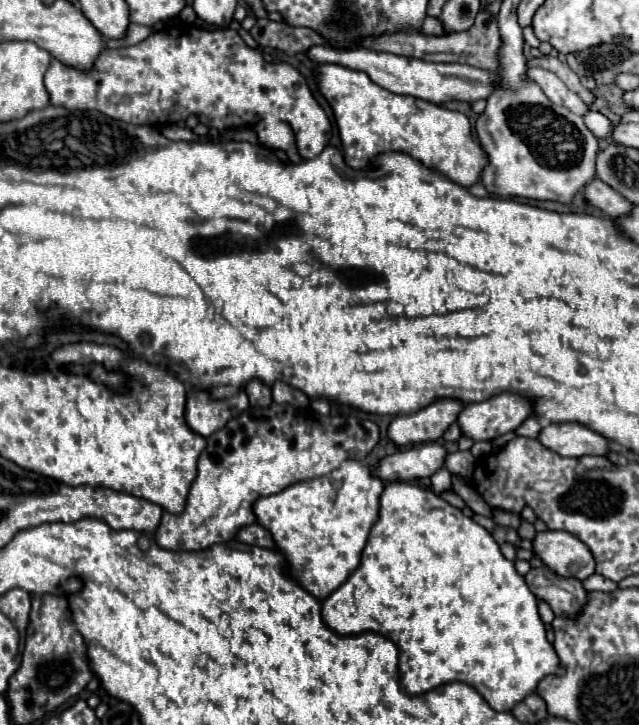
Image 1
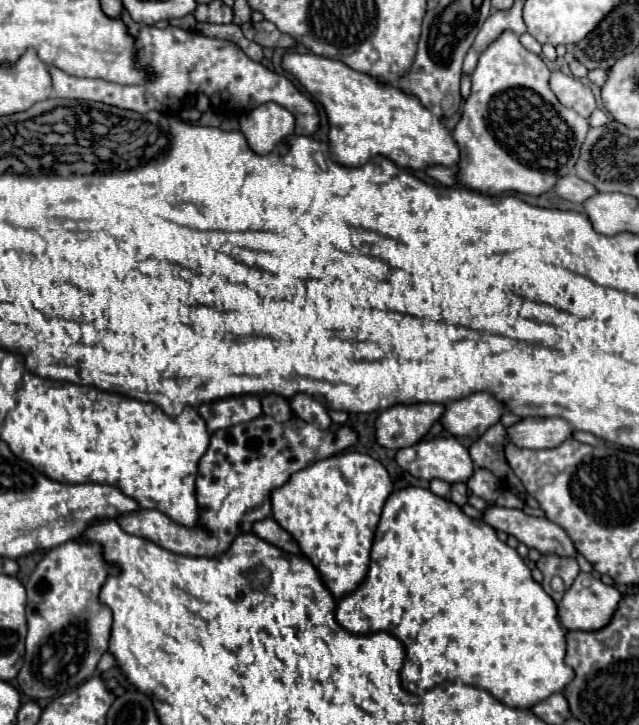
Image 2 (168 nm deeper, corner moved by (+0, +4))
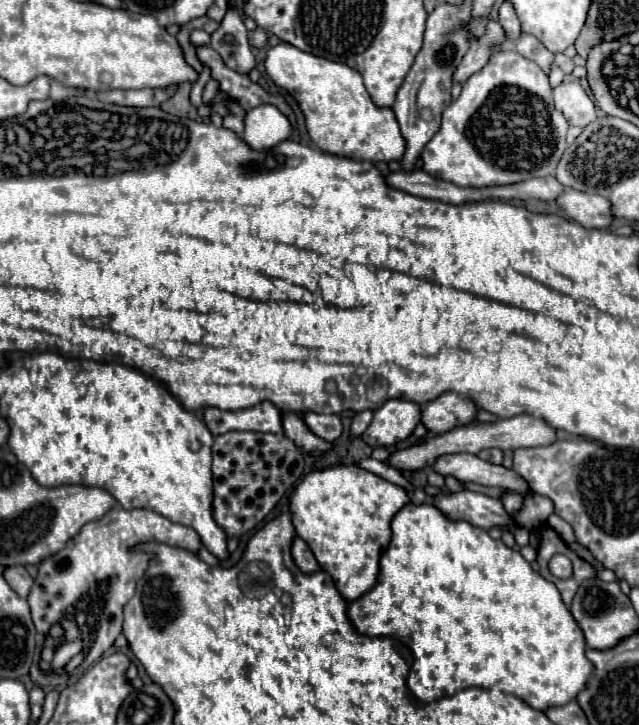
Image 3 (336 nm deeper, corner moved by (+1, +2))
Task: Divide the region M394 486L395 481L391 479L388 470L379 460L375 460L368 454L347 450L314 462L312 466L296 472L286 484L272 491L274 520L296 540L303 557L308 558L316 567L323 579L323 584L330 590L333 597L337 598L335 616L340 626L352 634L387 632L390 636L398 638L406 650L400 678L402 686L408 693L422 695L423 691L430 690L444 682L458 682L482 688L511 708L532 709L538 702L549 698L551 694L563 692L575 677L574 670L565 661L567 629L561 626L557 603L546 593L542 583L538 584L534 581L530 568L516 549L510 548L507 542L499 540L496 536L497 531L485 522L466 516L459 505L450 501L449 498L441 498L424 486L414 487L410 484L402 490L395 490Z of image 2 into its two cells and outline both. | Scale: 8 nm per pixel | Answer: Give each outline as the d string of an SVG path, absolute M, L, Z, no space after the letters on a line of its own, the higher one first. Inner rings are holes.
M347 450L314 462L272 491L274 520L300 545L303 557L316 567L333 597L340 599L354 592L365 580L372 540L394 486L379 460Z
M410 484L409 487L402 490L394 490L384 503L381 520L378 523L374 540L372 540L367 576L362 584L354 589L354 592L337 599L336 621L352 634L365 635L387 632L390 636L398 638L406 650L405 663L403 663L400 678L402 686L408 693L422 695L423 691L430 690L430 688L444 682L458 682L482 688L511 708L532 709L538 702L549 698L551 694L563 692L566 686L574 680L575 672L565 661L567 629L561 626L558 605L546 593L542 583L538 584L534 581L530 568L516 552L516 549L510 548L506 544L507 542L499 540L496 533L497 531L485 522L466 516L459 505L450 501L449 498L441 498L424 486L414 487Z

